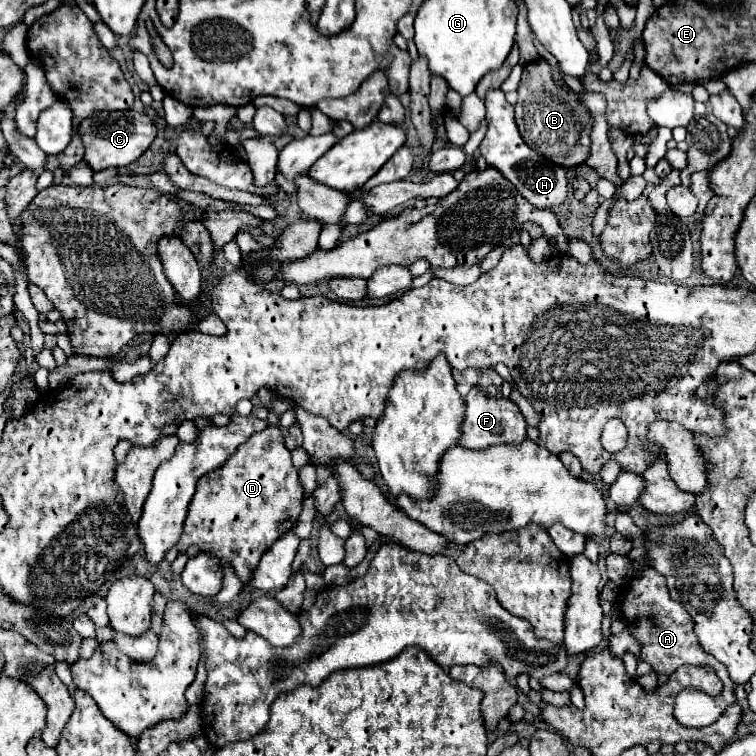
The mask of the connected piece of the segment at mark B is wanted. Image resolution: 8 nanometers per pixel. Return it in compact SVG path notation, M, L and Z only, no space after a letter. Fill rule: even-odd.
M542 57L524 67L522 81L518 85L518 103L514 109L522 139L536 153L544 155L548 161L558 163L564 169L576 167L588 159L588 131L592 129L592 115L580 103L578 93L574 93L570 87L558 85L552 79L552 71Z

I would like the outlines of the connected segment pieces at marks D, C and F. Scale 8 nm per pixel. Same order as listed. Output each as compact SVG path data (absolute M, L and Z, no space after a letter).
M268 425L240 445L224 467L200 477L176 549L182 553L190 545L198 545L220 561L232 563L242 583L248 583L262 553L296 525L302 501L304 491L298 481L298 469L284 447L282 429Z
M114 111L114 113L100 113L100 115L92 115L88 119L82 121L80 125L80 133L84 133L86 137L86 155L84 159L90 163L90 167L94 171L106 169L106 167L124 167L130 165L132 161L136 161L154 141L158 127L154 125L154 121L138 111Z
M472 387L470 393L464 397L464 431L460 431L460 447L466 449L486 449L490 445L502 443L522 443L526 439L526 421L510 399L496 399L484 393L480 387Z

